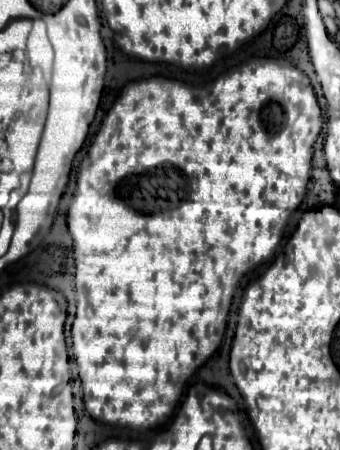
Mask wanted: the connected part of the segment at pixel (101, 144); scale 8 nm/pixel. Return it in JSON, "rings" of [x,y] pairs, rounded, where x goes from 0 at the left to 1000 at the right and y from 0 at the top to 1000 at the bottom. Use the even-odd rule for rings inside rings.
{"rings":[[[741,129],[741,133],[732,133],[732,136],[726,136],[726,138],[724,138],[724,140],[718,140],[718,147],[703,147],[703,149],[697,149],[697,151],[691,151],[691,153],[685,153],[685,156],[679,156],[679,158],[674,158],[674,160],[668,160],[668,162],[662,162],[662,164],[656,164],[656,167],[650,167],[650,169],[644,169],[644,171],[641,171],[641,173],[638,173],[638,176],[635,176],[635,178],[632,178],[632,180],[629,180],[629,182],[626,182],[626,184],[624,184],[624,187],[618,187],[618,191],[612,191],[612,196],[559,196],[559,191],[547,191],[547,187],[529,187],[529,182],[518,182],[518,178],[488,178],[488,173],[441,173],[441,178],[418,178],[418,182],[388,182],[388,187],[376,187],[376,191],[371,191],[371,196],[365,196],[365,204],[359,204],[359,213],[353,213],[353,218],[347,218],[347,222],[341,222],[341,231],[335,231],[335,236],[329,236],[329,240],[324,240],[324,249],[318,249],[318,253],[312,253],[312,262],[306,262],[306,271],[300,271],[300,284],[294,284],[294,289],[288,289],[288,298],[282,298],[282,302],[279,302],[279,304],[276,304],[276,309],[274,309],[274,311],[271,311],[271,316],[268,316],[268,320],[265,320],[265,324],[262,324],[262,329],[259,329],[259,336],[256,336],[256,340],[253,340],[253,347],[250,347],[250,349],[247,349],[247,351],[241,351],[241,358],[238,358],[238,360],[235,360],[235,373],[229,373],[229,413],[224,413],[224,431],[218,431],[218,440],[212,440],[212,453],[206,453],[206,467],[200,467],[200,511],[206,511],[206,520],[212,520],[212,533],[218,533],[218,578],[224,578],[224,618],[218,618],[218,636],[224,636],[224,667],[229,667],[229,693],[224,693],[224,711],[218,711],[218,724],[212,724],[212,764],[218,764],[218,787],[224,787],[224,809],[229,809],[229,818],[235,818],[235,849],[241,849],[241,862],[247,862],[247,893],[253,893],[253,911],[259,911],[259,920],[265,920],[265,924],[271,924],[271,929],[276,929],[276,933],[294,933],[294,938],[312,938],[312,942],[353,942],[353,947],[376,947],[376,951],[418,951],[418,956],[435,956],[435,951],[459,951],[459,947],[482,947],[482,942],[488,942],[488,938],[500,938],[500,929],[506,929],[506,924],[512,924],[512,916],[518,916],[518,907],[524,907],[524,898],[529,898],[529,889],[535,889],[535,884],[541,884],[541,871],[547,871],[547,853],[553,853],[553,844],[559,844],[559,840],[565,840],[565,836],[571,836],[571,827],[576,827],[576,822],[582,822],[582,818],[594,818],[594,813],[600,813],[600,809],[606,809],[606,800],[612,800],[612,796],[618,796],[618,791],[624,791],[624,787],[629,787],[629,782],[635,782],[635,773],[641,773],[641,769],[647,769],[647,760],[653,760],[653,751],[659,751],[659,733],[665,733],[665,707],[671,707],[671,689],[676,689],[676,676],[682,676],[682,671],[676,671],[676,667],[682,667],[682,662],[685,662],[685,658],[688,658],[688,640],[694,640],[694,636],[700,636],[700,627],[706,627],[706,618],[712,618],[712,613],[718,613],[718,609],[724,609],[724,604],[729,604],[729,600],[741,600],[741,596],[753,596],[753,591],[765,591],[765,587],[776,587],[776,582],[788,582],[788,578],[794,578],[794,573],[800,573],[800,564],[806,564],[806,556],[812,556],[812,547],[818,547],[818,538],[824,538],[824,533],[829,533],[829,520],[835,520],[835,507],[841,507],[841,498],[847,498],[847,484],[853,484],[853,476],[859,476],[859,471],[865,471],[865,467],[871,467],[871,462],[876,462],[876,458],[882,458],[882,453],[888,453],[888,444],[894,444],[894,431],[900,431],[900,413],[906,413],[906,400],[912,400],[912,378],[918,378],[918,324],[924,324],[924,316],[929,316],[929,307],[935,307],[935,298],[941,298],[941,289],[947,289],[947,262],[941,262],[941,236],[935,236],[935,227],[929,227],[929,209],[924,209],[924,200],[918,200],[918,191],[912,191],[912,178],[906,178],[906,173],[900,173],[900,169],[894,169],[894,164],[888,164],[888,160],[882,160],[882,156],[876,156],[876,151],[871,151],[871,147],[859,147],[859,142],[847,142],[847,138],[841,138],[841,133],[806,133],[806,129]],[[482,364],[506,364],[506,373],[529,373],[529,382],[541,382],[541,391],[600,391],[600,427],[588,427],[588,444],[565,444],[565,453],[529,453],[529,462],[494,462],[494,471],[471,471],[471,480],[400,480],[400,471],[376,471],[376,462],[365,462],[365,444],[353,444],[353,436],[341,436],[341,409],[365,409],[365,400],[376,400],[376,391],[424,391],[424,382],[447,382],[447,373],[482,373]]]}

